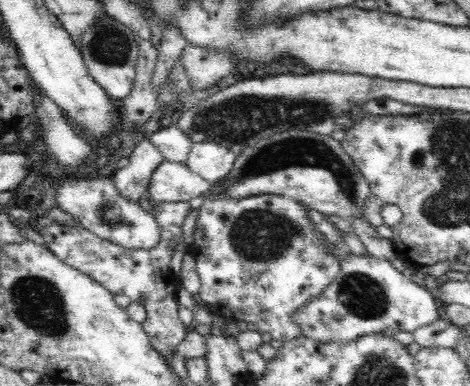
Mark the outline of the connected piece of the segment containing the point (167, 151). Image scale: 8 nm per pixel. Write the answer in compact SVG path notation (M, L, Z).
M172 125L160 129L152 135L146 135L146 137L160 151L164 160L187 166L193 141L188 138L188 135L180 127Z

